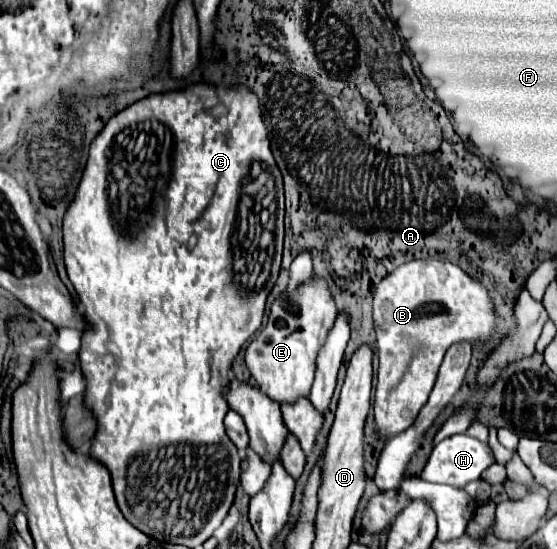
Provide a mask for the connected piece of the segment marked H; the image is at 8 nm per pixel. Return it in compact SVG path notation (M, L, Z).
M463 433L463 435L447 437L445 441L441 441L433 449L433 453L431 453L425 469L421 471L421 477L425 481L431 481L431 483L445 483L445 485L451 485L451 487L463 487L469 481L479 479L481 473L491 463L495 463L495 457L493 457L493 451L489 449L489 445L481 443L479 439L473 439L473 437L469 437L469 435Z

